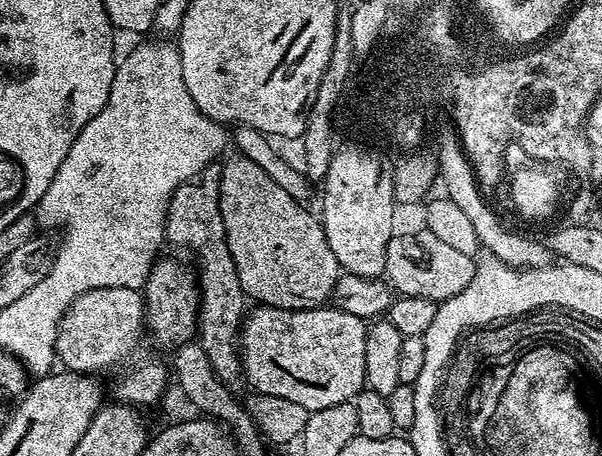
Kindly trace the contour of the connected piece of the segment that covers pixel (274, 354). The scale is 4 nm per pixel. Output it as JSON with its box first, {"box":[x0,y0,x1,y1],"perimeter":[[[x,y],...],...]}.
{"box":[241,304,367,414],"perimeter":[[[268,304],[255,306],[246,313],[241,329],[241,372],[261,394],[273,394],[273,398],[285,398],[305,406],[308,414],[317,410],[329,410],[329,406],[349,404],[363,391],[365,378],[365,338],[367,324],[357,314],[345,314],[333,306],[285,310]]]}

